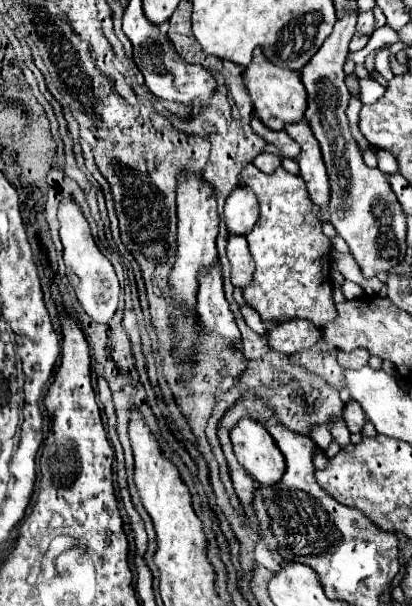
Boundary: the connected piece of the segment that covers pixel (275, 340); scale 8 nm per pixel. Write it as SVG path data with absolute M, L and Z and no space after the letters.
M291 319L285 323L273 325L267 331L269 347L285 355L293 355L301 349L311 347L319 337L321 337L319 329L313 329L309 321L301 321L301 319Z

